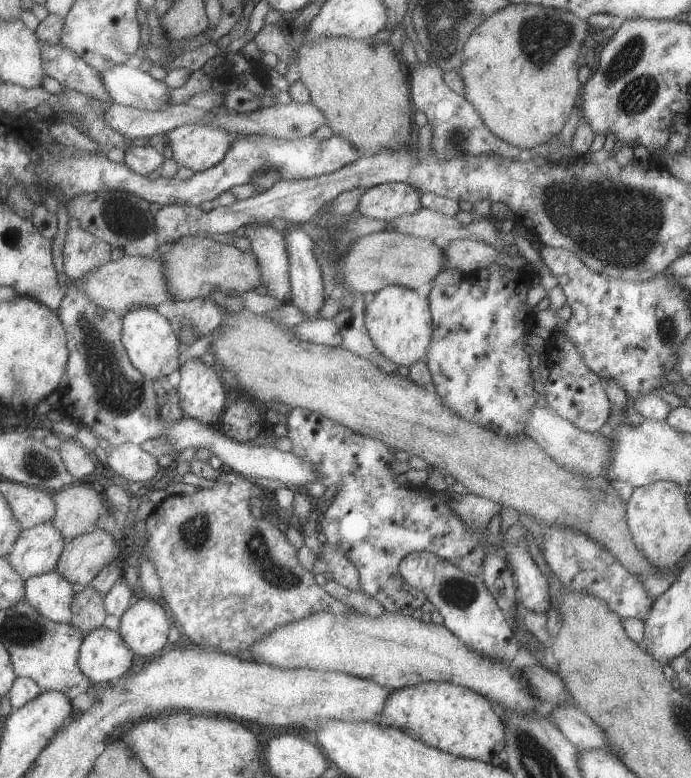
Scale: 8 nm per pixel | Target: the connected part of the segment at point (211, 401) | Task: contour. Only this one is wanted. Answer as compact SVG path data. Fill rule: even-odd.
M199 358L187 360L179 366L181 382L177 386L177 402L185 412L185 418L201 420L207 426L219 428L225 390L221 386L219 368L205 366Z

